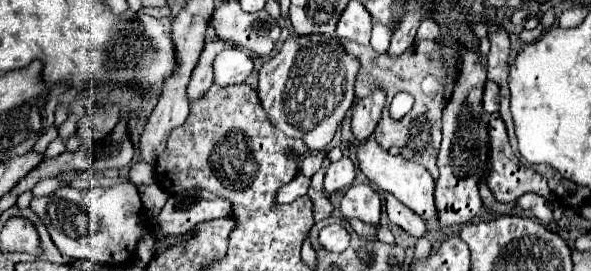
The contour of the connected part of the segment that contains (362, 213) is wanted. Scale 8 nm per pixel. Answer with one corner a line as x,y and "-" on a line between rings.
355,184
345,192
339,210
345,218
359,218
377,226
381,216
381,200
369,184

